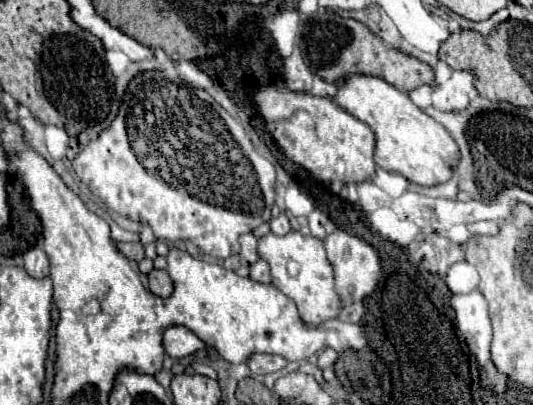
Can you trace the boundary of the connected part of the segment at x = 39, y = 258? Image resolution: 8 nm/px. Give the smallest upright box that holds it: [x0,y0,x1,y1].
[25,247,49,279]

